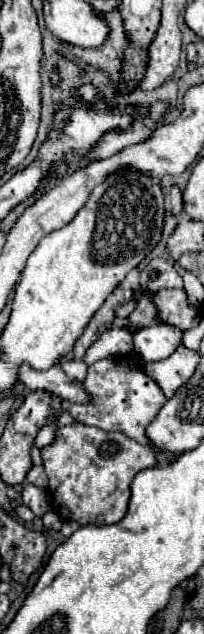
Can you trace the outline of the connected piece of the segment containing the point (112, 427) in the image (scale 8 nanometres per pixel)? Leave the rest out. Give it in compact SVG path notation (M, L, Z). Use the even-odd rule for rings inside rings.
M134 352L120 358L104 358L88 366L84 390L88 390L88 396L92 398L92 402L88 402L88 406L80 406L80 404L70 406L70 416L76 422L86 426L98 426L106 432L122 432L140 444L150 444L144 434L144 428L152 422L152 418L164 406L166 396L156 384L156 380L152 380L144 372Z

